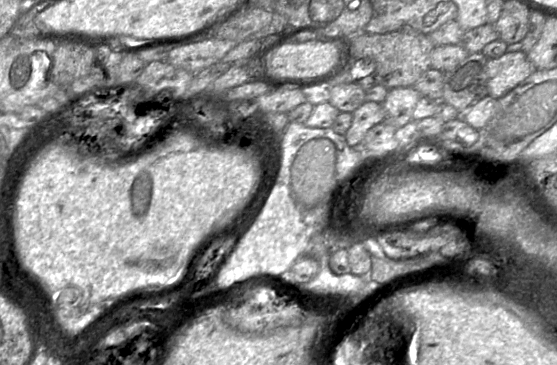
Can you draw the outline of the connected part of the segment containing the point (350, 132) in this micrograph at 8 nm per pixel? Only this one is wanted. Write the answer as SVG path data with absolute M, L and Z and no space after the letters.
M365 101L352 112L351 126L344 135L347 144L353 148L359 148L366 132L382 121L384 121L382 103Z

